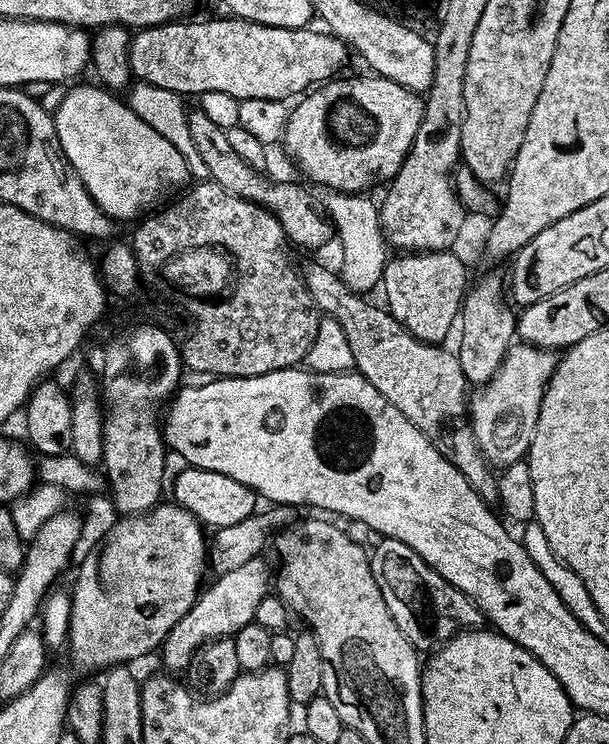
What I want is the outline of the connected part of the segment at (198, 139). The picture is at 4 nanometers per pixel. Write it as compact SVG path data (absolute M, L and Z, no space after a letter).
M199 110L188 112L188 129L190 138L194 138L194 146L202 162L206 162L206 170L211 183L222 186L222 190L230 190L240 198L246 198L255 204L261 204L268 212L273 212L278 222L284 227L285 237L304 248L320 248L328 239L333 239L334 229L331 219L312 201L312 196L300 184L291 184L288 180L271 180L260 173L259 167L250 165L244 161L230 146L228 132L219 128L214 121Z

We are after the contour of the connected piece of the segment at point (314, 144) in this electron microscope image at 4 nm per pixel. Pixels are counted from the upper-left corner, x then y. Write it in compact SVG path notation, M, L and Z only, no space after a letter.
M375 74L367 75L348 76L345 80L333 78L321 83L301 95L295 101L296 109L293 107L288 113L282 145L308 171L309 178L314 183L321 184L324 190L360 194L368 190L364 188L370 187L379 176L395 176L418 134L424 113L423 99L398 82L388 81Z

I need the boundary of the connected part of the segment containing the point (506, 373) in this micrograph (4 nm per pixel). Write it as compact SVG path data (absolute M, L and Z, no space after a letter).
M523 342L513 343L498 370L470 400L470 427L482 454L493 465L503 466L528 455L528 447L538 426L538 410L558 356L551 348L539 348Z

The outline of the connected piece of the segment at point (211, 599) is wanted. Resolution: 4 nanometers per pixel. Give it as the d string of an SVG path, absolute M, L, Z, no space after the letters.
M257 558L236 567L235 570L219 573L215 579L212 585L209 583L197 595L194 606L190 606L190 610L186 610L186 614L182 614L182 618L174 622L174 630L166 634L162 653L164 652L164 664L168 667L165 669L169 673L187 673L192 653L201 644L206 644L210 640L231 638L242 626L253 623L259 603L270 595L270 589L274 584L274 568L272 572L271 566L264 558Z

